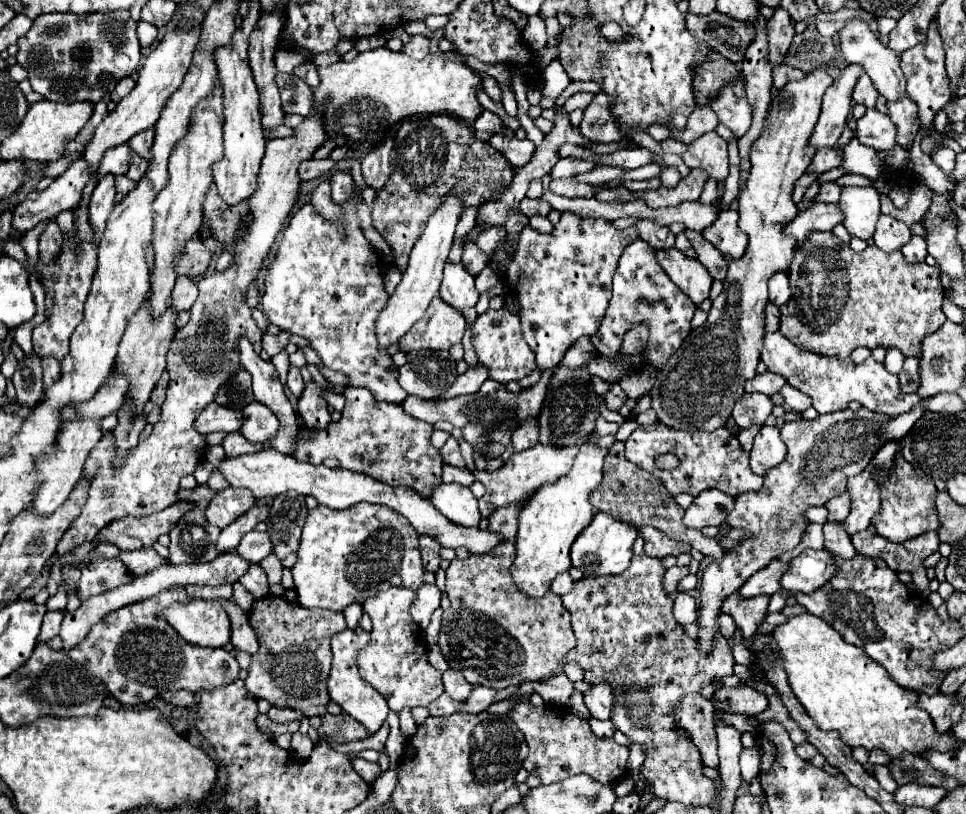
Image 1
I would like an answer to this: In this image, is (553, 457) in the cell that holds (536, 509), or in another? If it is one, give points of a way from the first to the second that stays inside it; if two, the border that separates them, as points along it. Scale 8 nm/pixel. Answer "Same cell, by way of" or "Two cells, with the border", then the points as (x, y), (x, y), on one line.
Two cells, with the border (529, 498), (541, 486), (552, 484), (571, 469), (579, 448), (586, 443), (587, 439)

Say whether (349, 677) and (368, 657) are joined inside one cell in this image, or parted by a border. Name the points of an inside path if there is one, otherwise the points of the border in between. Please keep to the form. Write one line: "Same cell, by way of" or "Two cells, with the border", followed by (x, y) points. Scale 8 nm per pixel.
Two cells, with the border (370, 632), (370, 642), (365, 648), (360, 649), (360, 652), (357, 654), (357, 666), (361, 678), (385, 698)

